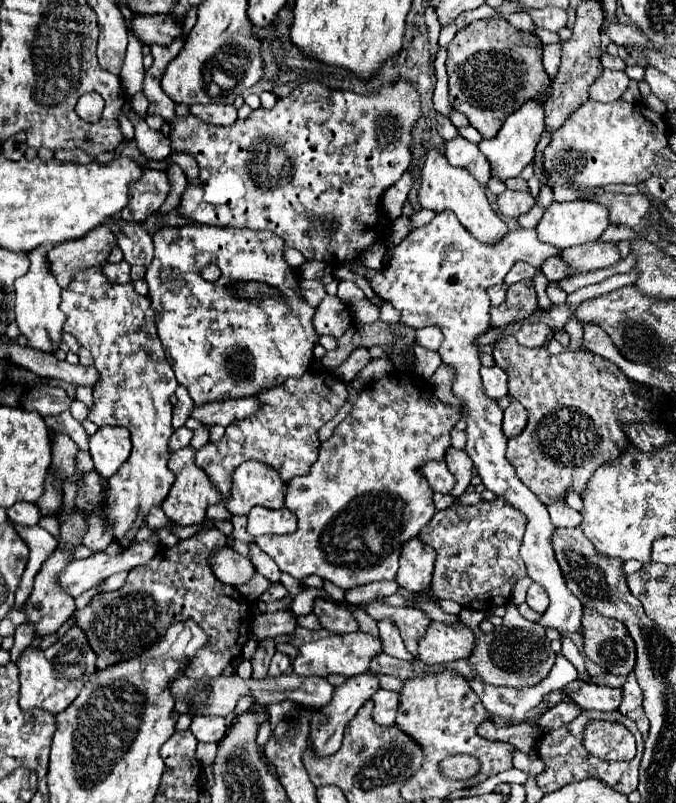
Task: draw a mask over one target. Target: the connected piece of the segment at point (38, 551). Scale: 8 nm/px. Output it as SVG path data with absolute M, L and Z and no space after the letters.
M7 519L7 523L13 525L13 529L17 529L17 533L21 533L21 539L27 543L29 547L29 561L27 561L27 569L23 573L23 579L15 591L15 605L11 609L19 609L23 607L23 601L29 597L29 589L33 587L33 579L37 575L37 571L41 569L41 565L49 559L49 553L53 549L57 549L57 541L39 525L33 527L23 527L13 523L11 519Z

